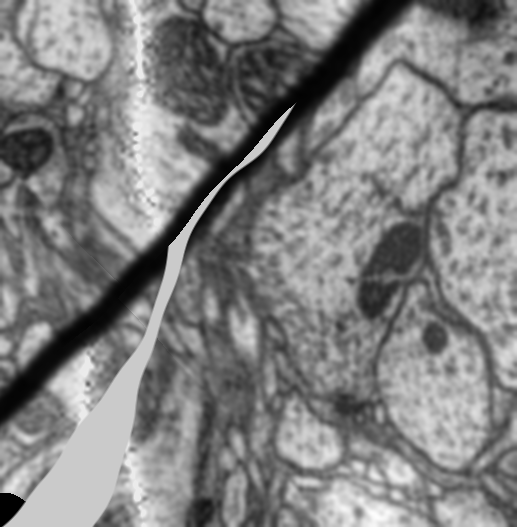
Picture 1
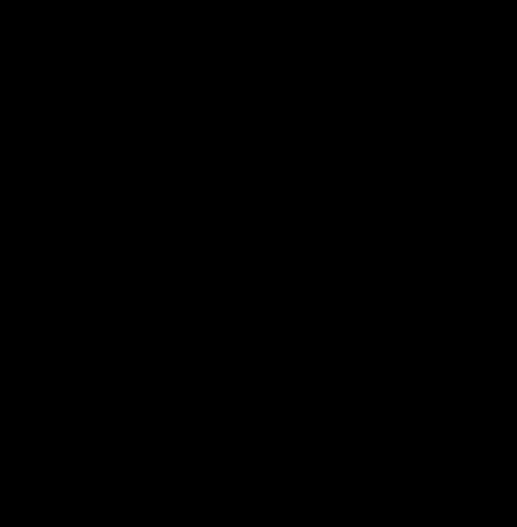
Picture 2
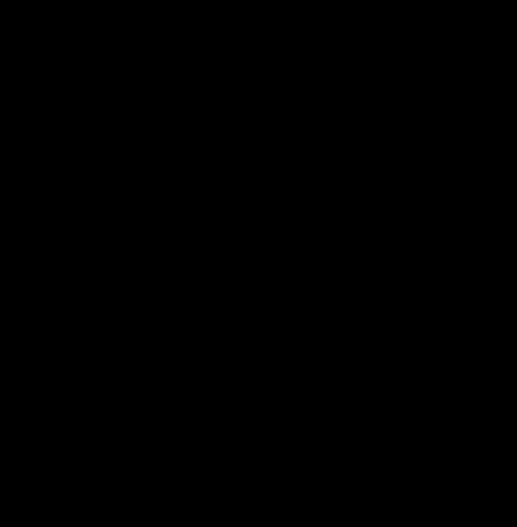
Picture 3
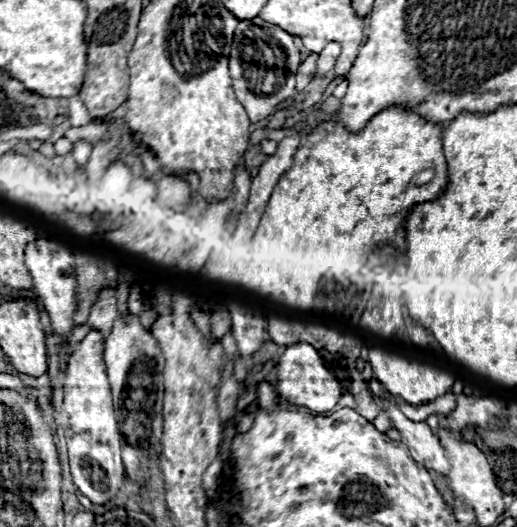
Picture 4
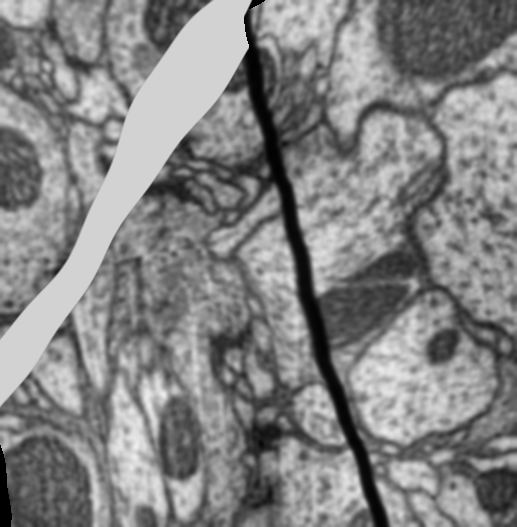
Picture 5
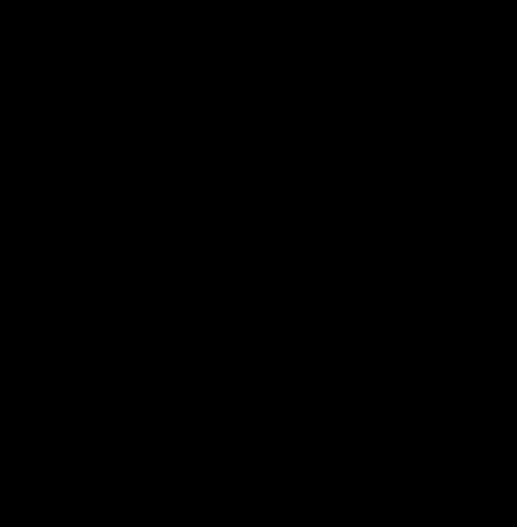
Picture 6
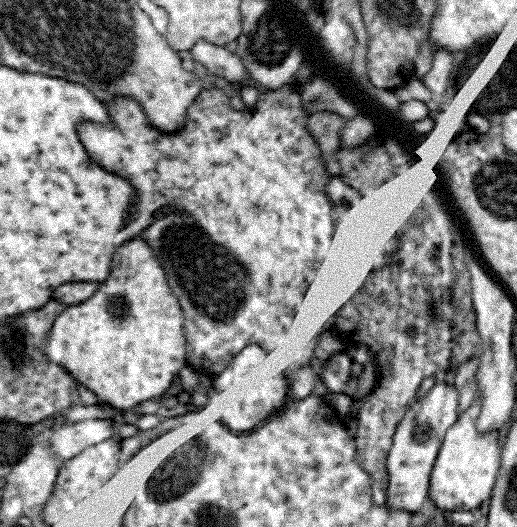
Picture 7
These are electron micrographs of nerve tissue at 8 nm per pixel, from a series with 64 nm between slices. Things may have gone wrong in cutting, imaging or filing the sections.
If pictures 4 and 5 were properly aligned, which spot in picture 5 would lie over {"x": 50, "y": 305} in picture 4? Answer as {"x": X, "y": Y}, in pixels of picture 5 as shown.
{"x": 82, "y": 342}

